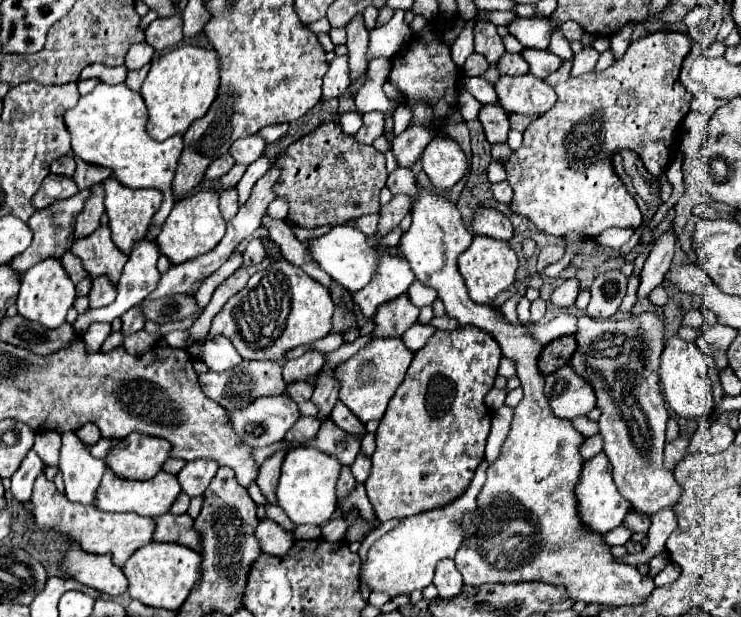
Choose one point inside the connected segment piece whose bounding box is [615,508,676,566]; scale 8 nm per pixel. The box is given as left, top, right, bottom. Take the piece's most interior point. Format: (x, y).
(662, 524)

